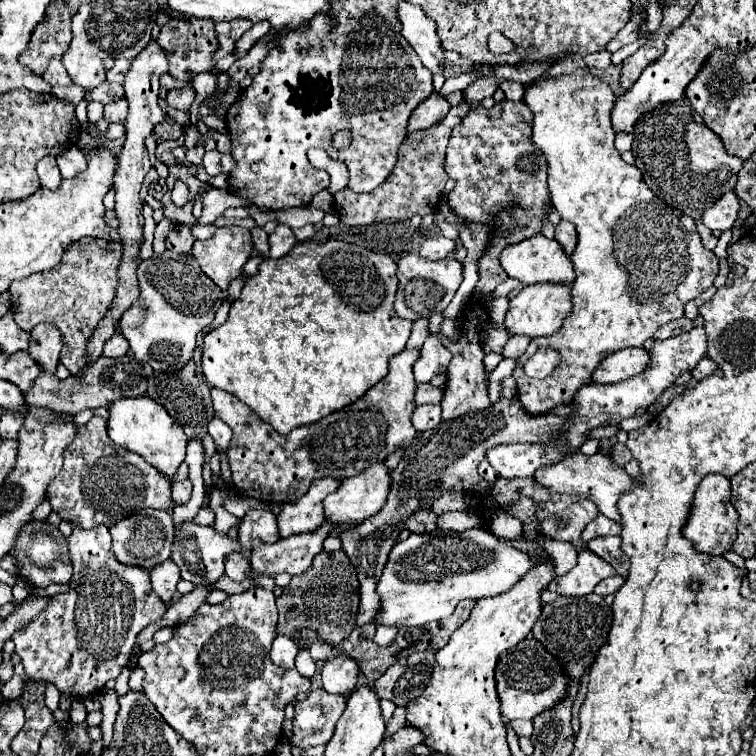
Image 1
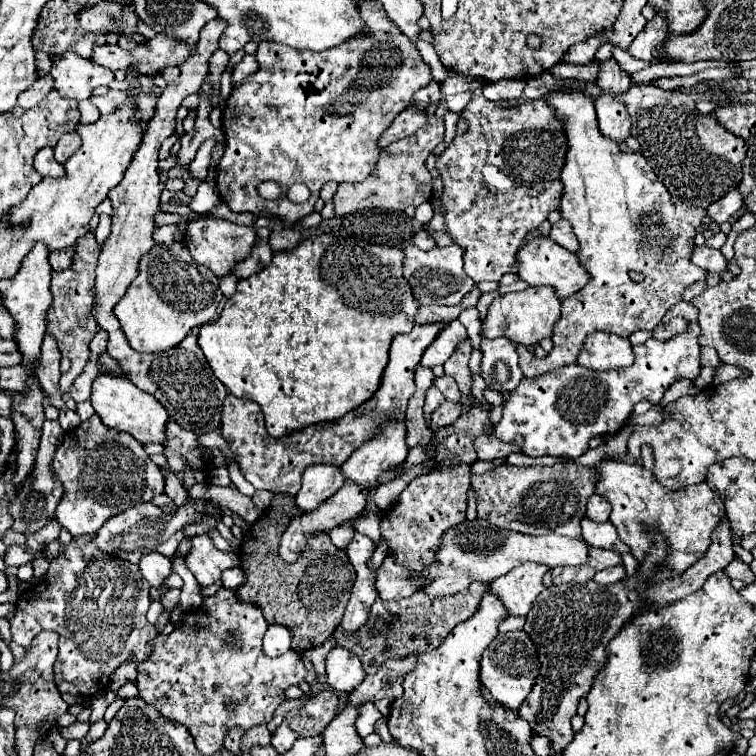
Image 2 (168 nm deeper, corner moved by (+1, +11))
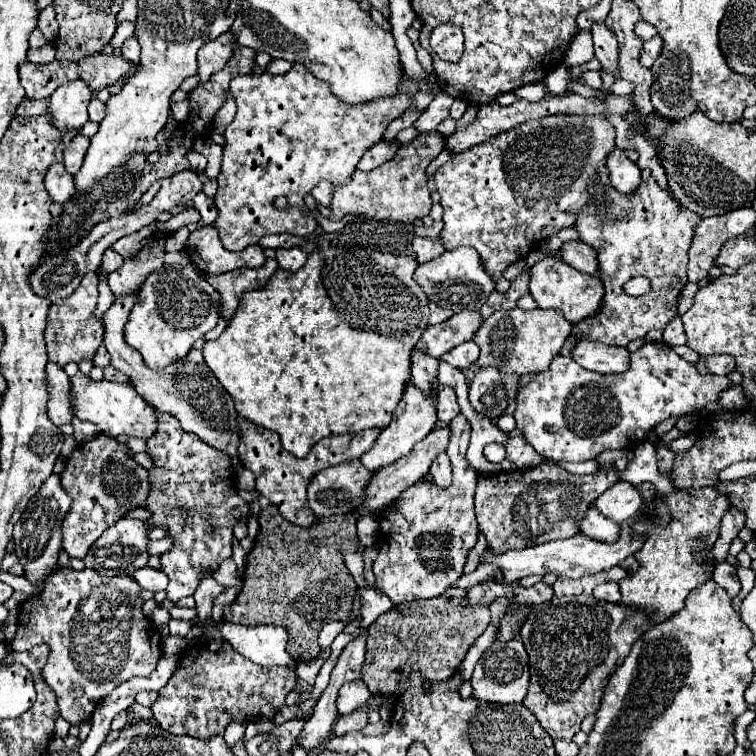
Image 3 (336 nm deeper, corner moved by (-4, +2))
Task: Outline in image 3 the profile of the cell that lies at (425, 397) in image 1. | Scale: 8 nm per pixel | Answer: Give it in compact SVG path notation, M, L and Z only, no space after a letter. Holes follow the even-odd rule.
M459 414L449 424L449 430L451 438L447 454L453 458L451 488L438 487L422 478L411 484L393 504L385 506L377 516L379 554L373 562L375 584L391 598L393 604L435 598L443 594L463 574L467 554L479 536L473 508L477 472L465 458L471 426L465 416Z

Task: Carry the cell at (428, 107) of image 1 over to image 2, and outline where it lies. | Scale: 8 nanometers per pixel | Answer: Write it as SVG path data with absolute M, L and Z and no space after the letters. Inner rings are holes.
M408 107L408 109L404 109L394 119L394 123L382 133L380 147L388 147L390 143L394 143L398 139L410 137L414 131L418 131L422 125L426 125L426 121L428 121L428 115L426 115L424 109L420 109L420 107Z

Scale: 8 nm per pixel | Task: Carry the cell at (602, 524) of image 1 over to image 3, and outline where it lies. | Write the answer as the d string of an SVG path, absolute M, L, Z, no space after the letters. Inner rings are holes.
M619 480L615 486L605 490L599 496L599 500L595 500L597 510L617 524L621 524L627 518L633 518L641 510L641 504L643 504L643 498L639 490L625 480Z

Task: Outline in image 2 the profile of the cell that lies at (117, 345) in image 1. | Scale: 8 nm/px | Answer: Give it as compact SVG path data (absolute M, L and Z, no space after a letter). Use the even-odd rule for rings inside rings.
M98 331L96 337L94 337L92 343L90 343L90 351L92 351L92 355L100 355L100 353L104 353L104 351L106 351L106 345L108 345L106 331Z

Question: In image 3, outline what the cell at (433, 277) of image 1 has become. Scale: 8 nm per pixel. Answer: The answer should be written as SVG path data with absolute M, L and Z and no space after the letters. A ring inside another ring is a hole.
M457 248L457 250L441 254L435 260L421 264L419 270L415 272L415 282L425 290L429 300L433 300L439 306L449 308L453 312L479 310L495 286L491 276L483 270L481 258L475 248Z

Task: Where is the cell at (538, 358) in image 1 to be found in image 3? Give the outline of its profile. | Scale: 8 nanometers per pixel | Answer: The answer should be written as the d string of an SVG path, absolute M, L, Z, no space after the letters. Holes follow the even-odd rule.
M647 342L637 352L631 352L629 370L621 374L587 372L573 362L571 356L555 356L549 370L537 374L525 388L521 388L513 416L525 442L529 442L537 454L553 460L585 462L593 460L603 450L635 450L635 446L639 446L657 424L671 416L685 416L705 408L723 422L735 422L737 414L719 404L719 396L727 388L731 388L731 380L727 376L701 376L693 364L685 362L665 342Z

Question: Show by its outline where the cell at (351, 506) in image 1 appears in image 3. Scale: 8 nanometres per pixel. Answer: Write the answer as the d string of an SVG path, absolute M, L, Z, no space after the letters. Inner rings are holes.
M407 384L407 390L401 398L401 402L397 404L397 408L393 410L393 418L391 418L391 424L389 428L385 428L379 438L375 440L375 446L371 452L363 454L361 462L363 466L367 466L369 470L379 470L383 466L389 466L393 464L395 460L399 460L401 456L409 454L413 450L413 446L425 438L431 430L437 428L437 414L435 414L435 400L437 400L437 394L435 394L435 388L425 394L423 390L419 390L415 384Z

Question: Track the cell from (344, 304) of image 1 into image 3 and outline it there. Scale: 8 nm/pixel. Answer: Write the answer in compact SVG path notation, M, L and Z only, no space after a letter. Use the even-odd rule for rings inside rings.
M365 220L365 228L351 230L351 242L349 240L343 242L343 252L331 250L329 258L325 258L323 254L311 254L305 266L299 268L297 272L291 274L285 270L277 270L265 288L245 292L235 316L231 318L229 326L223 330L219 340L205 342L203 346L203 358L207 366L213 370L215 378L221 382L221 386L231 394L237 414L253 424L277 432L283 448L295 454L297 458L303 458L311 450L311 446L317 444L321 438L347 434L347 432L361 432L365 428L381 428L381 430L387 428L391 414L403 396L405 384L411 378L411 350L427 330L429 306L427 306L427 296L413 280L413 272L419 266L419 262L411 254L397 252L397 236L399 236L399 222Z

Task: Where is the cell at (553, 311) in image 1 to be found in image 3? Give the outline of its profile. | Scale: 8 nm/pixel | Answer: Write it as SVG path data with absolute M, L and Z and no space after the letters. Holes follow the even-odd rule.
M505 310L491 314L479 332L475 334L475 344L481 348L481 356L475 362L477 368L493 366L503 374L539 374L549 368L551 360L561 352L565 340L571 334L571 324L563 318L559 310Z

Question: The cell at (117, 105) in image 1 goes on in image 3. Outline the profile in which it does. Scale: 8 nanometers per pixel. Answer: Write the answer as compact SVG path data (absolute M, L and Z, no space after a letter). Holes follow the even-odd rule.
M95 96L91 98L87 110L89 110L89 120L91 122L101 122L105 118L105 104L99 98L95 98Z

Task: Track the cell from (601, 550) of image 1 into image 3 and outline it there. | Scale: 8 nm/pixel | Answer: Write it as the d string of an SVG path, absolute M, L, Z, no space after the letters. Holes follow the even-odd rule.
M595 506L587 510L587 514L583 516L583 522L579 524L579 530L585 536L601 542L615 542L619 538L619 524L611 522L609 518L603 518L603 514L595 510Z

